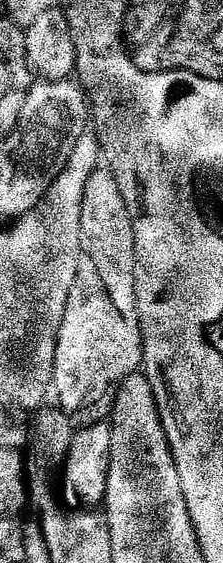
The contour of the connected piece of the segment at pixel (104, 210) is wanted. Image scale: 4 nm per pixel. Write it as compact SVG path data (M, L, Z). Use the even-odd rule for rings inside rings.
M101 165L83 182L82 209L80 210L80 249L83 258L92 266L108 295L96 295L88 303L88 311L70 309L64 315L62 325L56 332L56 364L52 374L54 399L65 416L92 407L108 390L119 388L126 377L137 374L144 361L144 338L136 308L136 246L134 225L118 189L118 181L107 166Z

